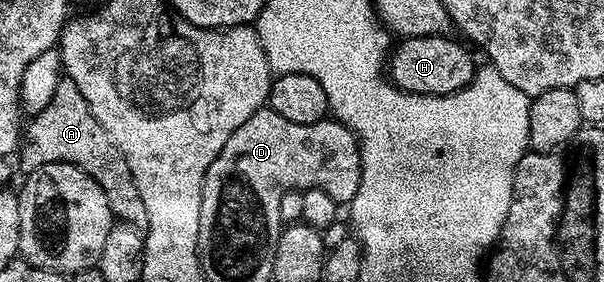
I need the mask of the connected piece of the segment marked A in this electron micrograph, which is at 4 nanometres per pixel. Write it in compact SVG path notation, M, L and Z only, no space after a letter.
M61 80L57 88L53 88L53 100L45 104L43 110L34 115L31 123L26 123L25 133L17 151L19 166L24 175L32 174L47 162L68 162L84 170L90 178L97 180L101 192L105 192L105 200L109 200L112 215L118 221L129 224L133 228L146 231L149 216L145 216L145 200L141 200L141 192L137 192L133 172L129 172L129 164L125 156L115 147L115 142L101 128L97 116L91 114L85 96L69 80Z

